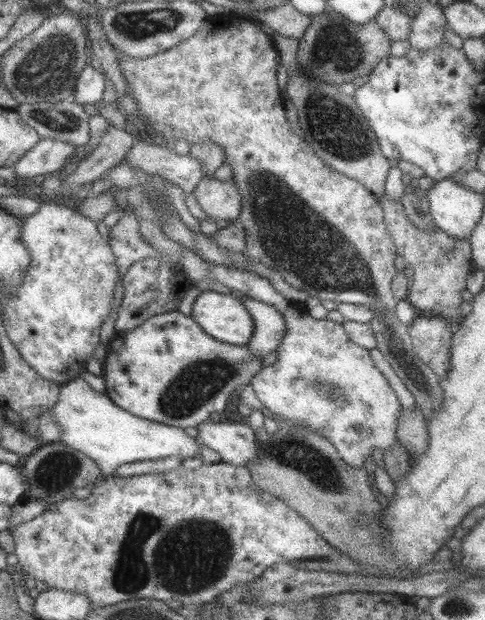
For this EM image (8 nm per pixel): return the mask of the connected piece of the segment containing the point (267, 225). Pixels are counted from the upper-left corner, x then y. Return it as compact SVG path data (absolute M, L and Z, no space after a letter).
M208 17L204 21L202 26L194 35L188 37L188 39L180 41L180 44L166 49L166 51L152 55L152 57L146 57L146 59L136 59L136 57L128 57L128 55L118 54L118 60L123 71L123 74L128 80L129 87L131 87L131 94L136 98L138 106L140 106L140 114L144 116L144 120L150 124L151 131L149 138L159 138L159 142L171 144L178 138L185 139L189 144L200 143L201 141L211 141L216 145L219 145L224 150L223 164L228 165L232 172L232 183L237 189L240 196L240 213L237 215L235 222L239 223L243 227L245 235L245 246L242 252L244 257L250 258L254 261L260 261L260 263L267 265L270 269L277 271L280 277L295 287L308 293L312 297L317 297L318 300L330 300L339 303L353 303L356 305L367 305L372 311L370 329L373 336L376 338L376 348L384 356L384 359L392 367L394 373L404 383L406 389L410 391L415 399L415 405L422 412L422 415L429 417L443 402L445 398L443 389L440 387L439 377L430 369L429 365L426 365L415 352L411 339L408 333L409 326L401 323L396 314L394 314L394 305L397 303L397 299L393 296L391 290L391 279L397 272L394 268L395 260L395 245L392 238L386 229L383 222L383 211L380 207L378 199L371 192L368 191L359 181L346 177L343 173L338 173L336 170L330 169L322 160L314 153L314 150L303 140L303 138L294 134L290 129L290 123L284 115L284 97L278 87L276 79L276 70L280 65L281 60L279 52L274 46L274 41L270 38L269 31L262 25L256 23L250 19L241 17L232 17L232 21L226 21L226 23L214 23L213 17Z

